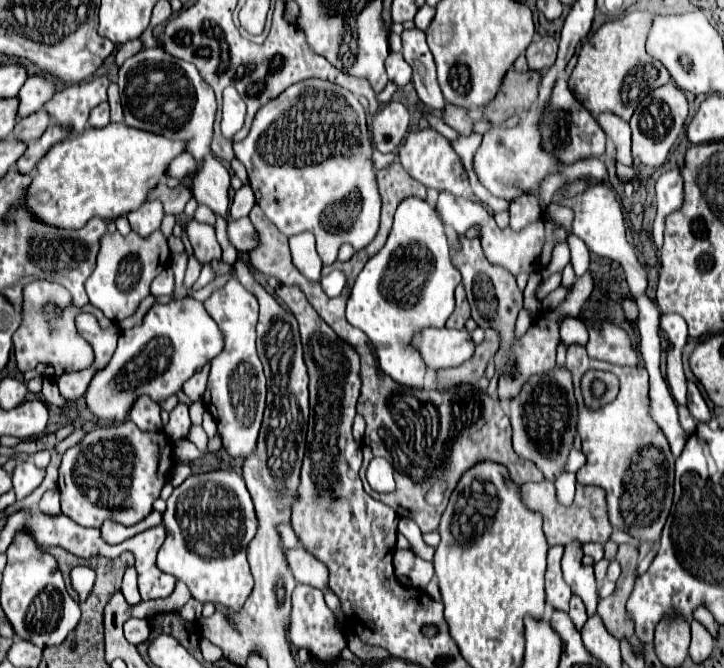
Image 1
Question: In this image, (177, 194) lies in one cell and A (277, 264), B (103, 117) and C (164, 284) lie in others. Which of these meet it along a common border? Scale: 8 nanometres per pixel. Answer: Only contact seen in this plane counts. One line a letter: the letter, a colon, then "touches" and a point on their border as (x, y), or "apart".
A: apart
B: apart
C: apart

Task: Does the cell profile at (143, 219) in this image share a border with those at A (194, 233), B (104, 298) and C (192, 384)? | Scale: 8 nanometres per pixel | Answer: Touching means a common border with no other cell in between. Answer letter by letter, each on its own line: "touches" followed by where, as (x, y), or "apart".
A: apart
B: touches (141, 235)
C: apart

